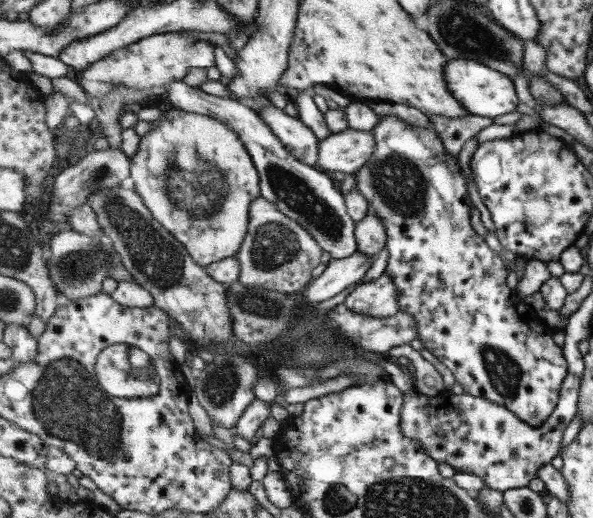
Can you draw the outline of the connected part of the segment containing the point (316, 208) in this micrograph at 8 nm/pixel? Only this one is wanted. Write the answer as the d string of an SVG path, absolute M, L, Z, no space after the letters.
M180 80L165 84L164 87L169 89L164 96L172 107L215 117L235 130L241 141L245 142L245 147L260 173L261 197L277 204L280 212L308 229L313 239L317 240L323 251L330 253L332 259L349 258L358 252L356 222L348 213L346 196L340 192L337 182L331 180L323 170L309 166L289 153L281 139L258 112L251 110L247 105L243 106L237 100L207 94Z

